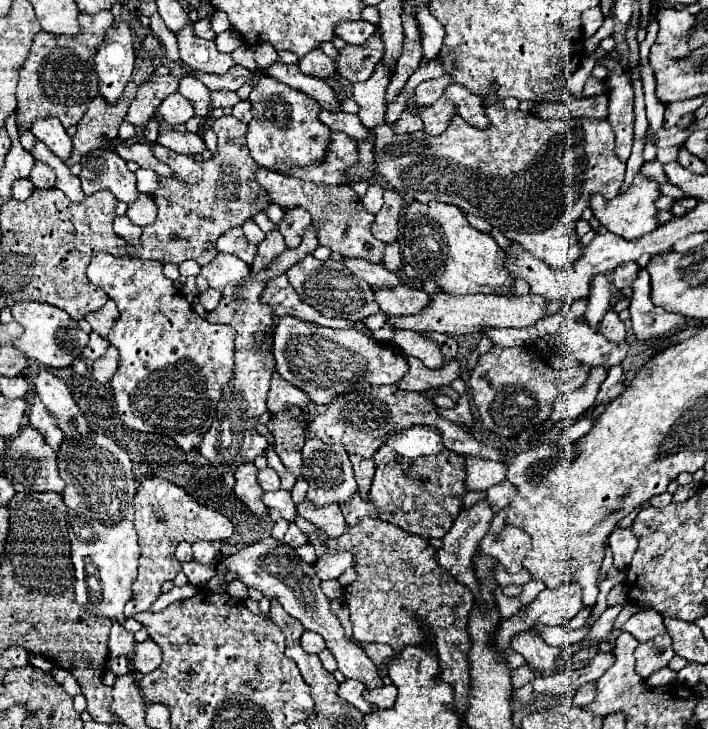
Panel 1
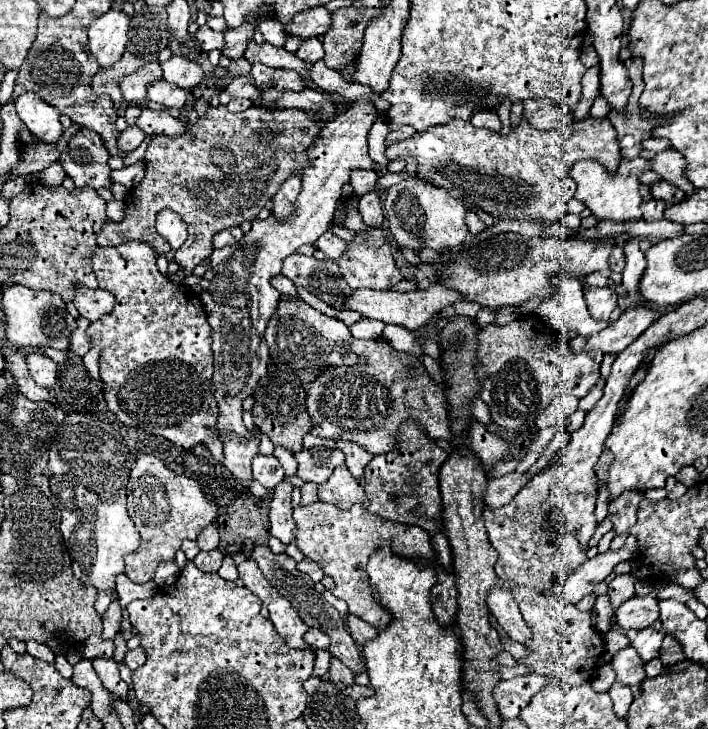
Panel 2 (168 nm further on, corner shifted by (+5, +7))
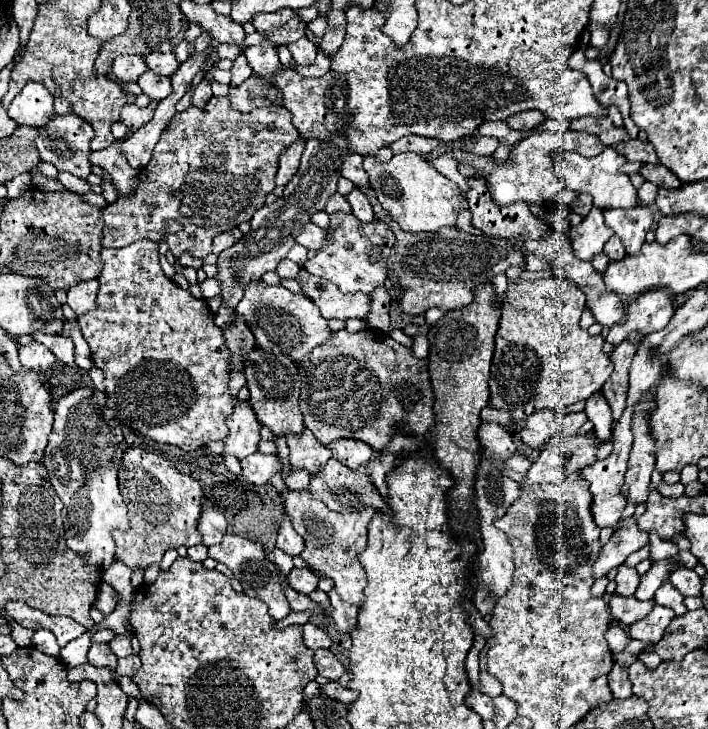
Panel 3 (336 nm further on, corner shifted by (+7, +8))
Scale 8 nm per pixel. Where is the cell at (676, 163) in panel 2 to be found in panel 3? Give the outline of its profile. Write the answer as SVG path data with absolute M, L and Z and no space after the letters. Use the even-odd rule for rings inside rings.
M630 139L624 143L614 145L618 153L622 153L628 161L640 161L640 163L658 163L656 151L650 141L640 141L640 139Z

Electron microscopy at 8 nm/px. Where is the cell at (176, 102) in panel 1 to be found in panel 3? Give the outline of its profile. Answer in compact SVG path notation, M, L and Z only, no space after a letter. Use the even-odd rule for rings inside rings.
M152 71L142 73L142 77L138 77L138 85L142 89L142 93L150 95L156 101L166 99L172 93L172 85L170 85L170 77L164 75L156 75Z

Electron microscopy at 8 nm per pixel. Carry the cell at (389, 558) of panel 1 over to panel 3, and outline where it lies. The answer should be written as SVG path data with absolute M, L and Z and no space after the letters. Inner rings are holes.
M288 491L284 495L284 509L286 515L290 515L294 529L306 543L306 549L300 557L314 571L328 575L344 601L360 607L364 601L362 591L366 587L366 577L362 565L358 563L358 553L366 547L366 527L378 511L364 509L360 513L334 513L322 501L314 499L310 491Z

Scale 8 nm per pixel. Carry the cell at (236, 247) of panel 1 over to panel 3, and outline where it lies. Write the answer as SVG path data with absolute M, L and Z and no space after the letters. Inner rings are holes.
M230 229L230 231L224 231L224 233L220 233L220 235L216 235L214 237L214 253L218 255L218 253L222 253L224 249L228 249L228 247L232 247L236 241L240 241L242 239L242 233L240 233L240 229Z

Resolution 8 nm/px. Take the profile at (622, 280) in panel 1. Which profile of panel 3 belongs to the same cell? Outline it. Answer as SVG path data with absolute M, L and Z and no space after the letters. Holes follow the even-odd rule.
M612 235L612 237L606 241L606 245L604 245L604 253L606 253L610 259L614 259L614 261L620 261L620 259L626 255L626 251L624 251L624 245L622 245L620 237Z

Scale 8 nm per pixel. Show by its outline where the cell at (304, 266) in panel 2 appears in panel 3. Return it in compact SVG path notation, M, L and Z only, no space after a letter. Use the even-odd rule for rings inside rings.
M284 259L284 261L280 261L280 265L278 265L276 273L278 273L280 277L286 277L286 279L296 279L298 269L300 269L300 265L298 265L298 263Z

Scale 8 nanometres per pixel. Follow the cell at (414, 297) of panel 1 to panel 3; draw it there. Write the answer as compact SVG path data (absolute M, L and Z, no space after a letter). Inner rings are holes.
M332 213L326 241L304 267L318 277L332 281L342 293L362 291L370 295L376 287L386 283L386 259L394 247L394 235L382 221L362 223L352 213Z

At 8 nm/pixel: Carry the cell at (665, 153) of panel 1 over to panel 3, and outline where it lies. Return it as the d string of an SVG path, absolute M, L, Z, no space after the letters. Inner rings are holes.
M606 147L596 157L584 157L580 153L558 149L558 151L552 151L552 161L554 161L554 175L564 179L568 189L572 189L576 193L590 193L594 197L596 207L600 207L600 209L612 209L612 207L628 209L628 207L638 205L636 189L630 183L630 177L620 173L620 167L626 163L626 159L612 147Z

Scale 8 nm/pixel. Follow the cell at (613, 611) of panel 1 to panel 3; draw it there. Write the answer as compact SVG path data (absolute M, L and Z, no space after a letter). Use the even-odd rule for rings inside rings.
M620 565L620 567L618 567L618 575L616 575L614 581L616 581L616 585L618 585L618 587L616 587L616 593L630 597L630 595L636 593L636 587L638 587L638 583L640 583L640 575L636 573L634 567Z

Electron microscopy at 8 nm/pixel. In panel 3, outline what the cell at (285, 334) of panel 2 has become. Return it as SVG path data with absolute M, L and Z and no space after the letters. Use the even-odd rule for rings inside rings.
M250 281L244 287L244 297L234 307L238 315L244 317L246 325L256 337L256 345L262 349L270 349L276 355L288 355L294 361L302 361L310 353L310 349L322 345L330 339L328 321L320 315L318 307L304 295L296 295L282 285L266 285L264 281Z

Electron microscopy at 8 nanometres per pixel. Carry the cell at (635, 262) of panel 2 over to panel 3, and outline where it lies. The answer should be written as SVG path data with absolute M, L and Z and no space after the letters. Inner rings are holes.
M640 203L632 209L606 209L604 219L606 219L606 225L626 245L626 253L634 255L638 253L646 233L654 225L654 209Z

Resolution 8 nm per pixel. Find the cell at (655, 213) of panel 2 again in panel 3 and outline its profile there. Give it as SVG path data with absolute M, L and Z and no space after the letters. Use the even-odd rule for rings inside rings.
M644 183L640 189L638 189L638 199L642 201L642 205L654 205L654 197L656 197L656 191L658 187L654 183Z

